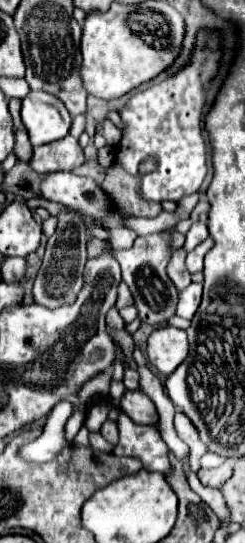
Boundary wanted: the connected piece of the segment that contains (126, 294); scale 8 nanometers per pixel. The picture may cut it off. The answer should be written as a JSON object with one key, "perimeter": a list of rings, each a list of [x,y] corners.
{"perimeter":[[[125,282],[119,284],[119,296],[117,296],[117,304],[115,304],[115,306],[117,306],[117,308],[133,306],[133,296],[131,296],[131,292],[129,292],[129,288],[127,288]]]}

